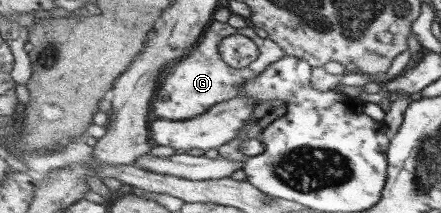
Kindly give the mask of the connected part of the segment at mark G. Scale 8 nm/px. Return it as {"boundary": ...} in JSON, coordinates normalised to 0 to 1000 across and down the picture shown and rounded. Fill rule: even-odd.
{"boundary":[[[488,94],[460,155],[460,174],[456,174],[444,221],[433,235],[433,249],[426,249],[406,296],[392,300],[370,362],[345,484],[349,531],[361,554],[392,568],[447,549],[458,531],[472,526],[483,498],[492,498],[497,479],[512,479],[546,446],[556,394],[565,390],[569,371],[578,371],[578,362],[596,352],[610,315],[619,315],[624,296],[646,277],[649,258],[649,239],[624,192],[612,178],[592,183],[578,155],[574,122],[535,136],[519,108]],[[524,164],[556,164],[556,174],[578,192],[578,207],[587,221],[590,254],[571,305],[537,324],[519,310],[501,272],[497,211],[501,211],[506,183]]]}

